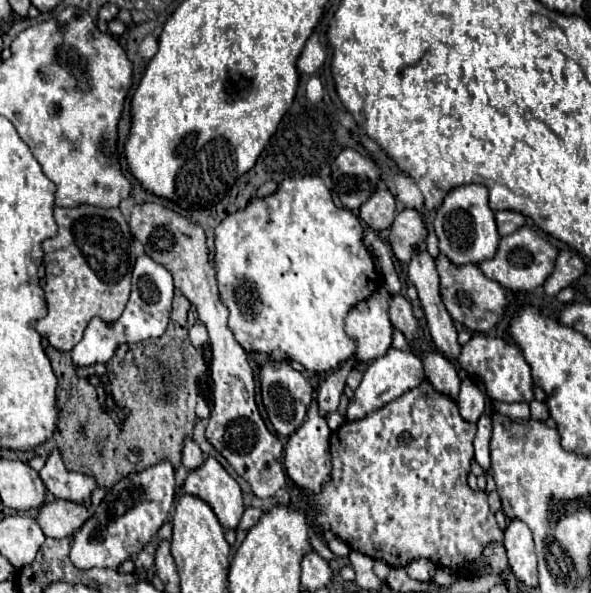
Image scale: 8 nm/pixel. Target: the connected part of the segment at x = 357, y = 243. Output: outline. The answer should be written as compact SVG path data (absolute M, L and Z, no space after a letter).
M305 176L299 180L283 180L279 184L279 188L265 196L265 198L255 198L251 200L243 210L237 210L235 214L227 216L217 228L215 228L215 250L213 250L213 266L217 270L217 288L219 288L219 298L221 302L225 302L227 310L229 310L229 330L233 332L235 340L247 350L247 352L263 352L263 354L271 354L275 358L289 358L289 360L297 360L301 362L309 372L315 374L325 374L331 372L333 368L337 368L341 362L345 362L351 354L353 354L353 340L343 332L343 320L349 314L349 310L369 298L369 294L373 294L373 290L377 288L379 282L379 274L375 270L373 258L367 252L367 248L363 246L363 224L361 220L345 208L337 208L333 204L331 192L329 188L323 184L323 180L319 176Z

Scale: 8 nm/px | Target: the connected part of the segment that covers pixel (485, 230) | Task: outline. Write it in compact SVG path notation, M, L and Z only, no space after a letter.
M481 184L471 186L459 186L449 192L443 206L437 210L433 228L439 238L439 252L451 258L455 264L481 264L483 260L489 260L497 252L499 244L499 232L495 226L493 210L487 204L487 188Z

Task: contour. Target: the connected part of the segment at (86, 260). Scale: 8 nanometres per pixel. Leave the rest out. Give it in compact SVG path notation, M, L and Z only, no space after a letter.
M81 204L75 208L55 208L53 216L57 234L41 244L47 280L45 300L49 312L45 318L33 322L33 328L47 338L53 348L73 350L91 318L101 316L111 324L125 310L135 262L133 236L117 208Z

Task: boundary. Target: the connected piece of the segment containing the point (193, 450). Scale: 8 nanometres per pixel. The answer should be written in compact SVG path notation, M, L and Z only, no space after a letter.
M187 438L185 440L185 448L183 448L183 466L187 468L187 472L191 472L197 466L201 466L203 462L205 462L205 456L199 450L199 446L191 438Z

